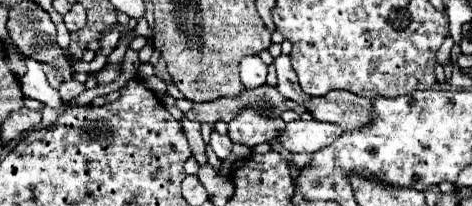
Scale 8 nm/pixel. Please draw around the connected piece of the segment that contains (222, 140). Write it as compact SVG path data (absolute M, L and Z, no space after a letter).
M213 130L213 134L210 136L209 145L221 161L228 157L233 147L233 143L227 135L220 135L215 130Z

